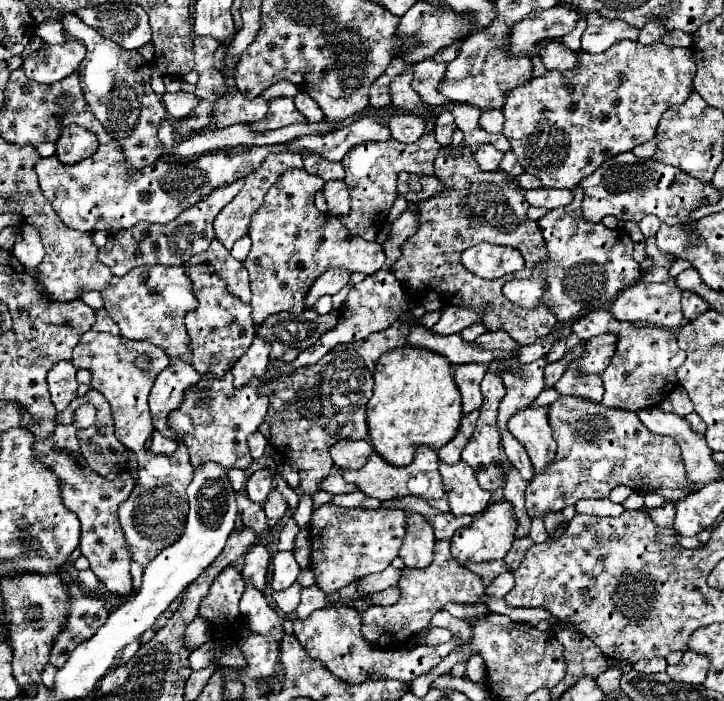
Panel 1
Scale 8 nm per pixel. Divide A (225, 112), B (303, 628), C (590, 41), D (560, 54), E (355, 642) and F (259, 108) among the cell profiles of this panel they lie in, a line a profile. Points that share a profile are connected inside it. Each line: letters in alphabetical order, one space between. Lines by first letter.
A F
B E
C
D

